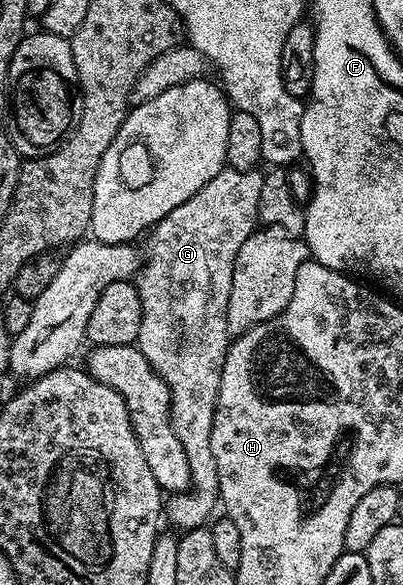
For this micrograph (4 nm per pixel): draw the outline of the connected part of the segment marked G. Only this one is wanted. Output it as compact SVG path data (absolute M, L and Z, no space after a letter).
M224 169L206 183L185 205L177 205L173 213L164 218L149 232L151 244L145 247L145 262L137 272L139 289L139 352L149 365L165 381L171 394L171 424L185 449L185 457L191 470L192 493L175 493L166 500L165 519L180 532L192 531L204 526L212 518L211 510L219 499L217 461L213 461L213 417L219 404L221 373L225 365L229 336L227 333L227 306L233 285L233 269L241 245L257 229L259 202L263 175L258 170L232 171Z

